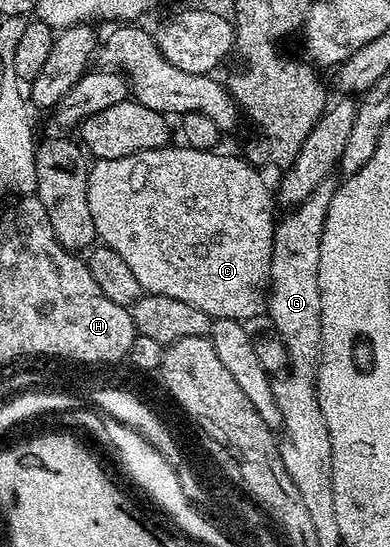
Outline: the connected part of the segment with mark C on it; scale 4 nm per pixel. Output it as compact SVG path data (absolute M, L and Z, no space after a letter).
M167 147L164 149L145 149L139 153L133 153L120 159L108 159L107 161L95 160L89 166L86 174L86 186L88 187L88 211L92 211L92 223L98 232L97 240L107 245L124 263L128 263L128 271L136 275L140 287L146 293L159 293L168 295L172 299L180 299L180 303L188 303L192 307L200 307L211 319L227 317L237 321L249 322L249 317L263 316L268 305L268 290L270 283L270 264L272 263L272 251L274 250L274 217L275 202L272 200L272 189L266 186L266 181L261 177L259 170L249 161L238 157L225 157L219 151L208 149L194 150L187 147Z

